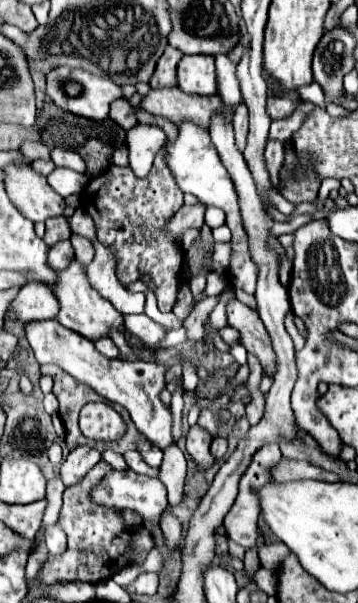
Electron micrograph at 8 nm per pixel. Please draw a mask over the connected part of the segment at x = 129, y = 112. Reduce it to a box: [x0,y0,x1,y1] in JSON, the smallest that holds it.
[109,99,139,131]

